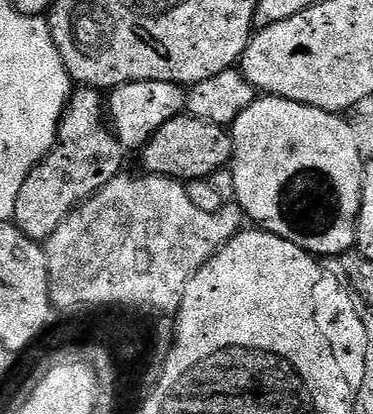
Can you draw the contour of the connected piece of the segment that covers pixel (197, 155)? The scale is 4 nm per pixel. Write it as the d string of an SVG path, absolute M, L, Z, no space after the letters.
M188 112L176 114L163 128L149 138L149 143L140 151L141 162L146 171L162 178L175 178L194 182L196 178L212 179L213 175L226 169L233 160L233 135L226 127L194 118Z

